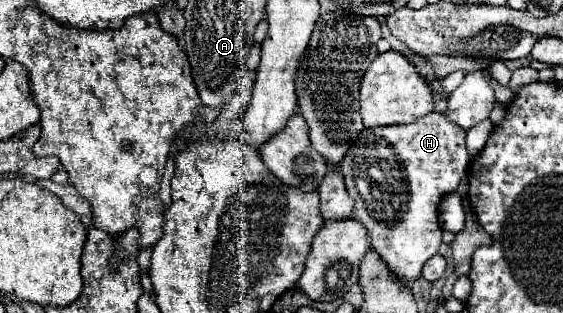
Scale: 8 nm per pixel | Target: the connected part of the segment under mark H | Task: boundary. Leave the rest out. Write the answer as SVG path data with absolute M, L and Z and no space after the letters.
M431 112L405 126L363 128L341 160L339 170L355 200L353 216L367 228L371 246L405 288L413 288L415 280L421 278L423 264L437 254L443 234L439 224L441 198L465 178L469 160L465 130L441 112Z

